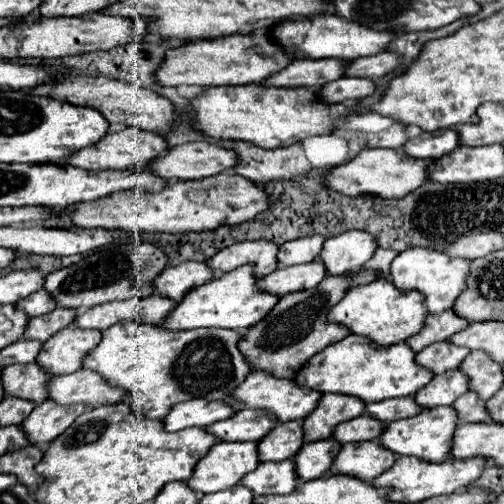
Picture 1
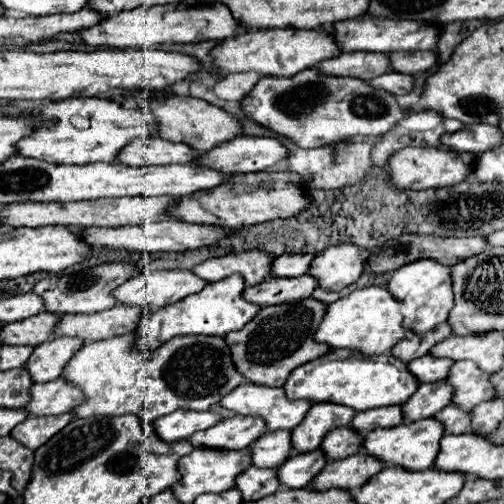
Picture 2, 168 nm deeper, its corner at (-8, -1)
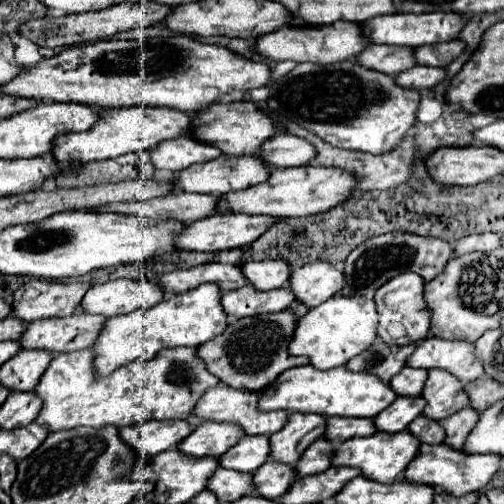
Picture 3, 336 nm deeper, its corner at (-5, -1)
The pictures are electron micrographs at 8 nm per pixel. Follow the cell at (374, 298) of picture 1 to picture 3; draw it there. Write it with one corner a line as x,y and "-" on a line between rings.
335,295
329,301
313,307
305,317
299,319
293,341
289,345
291,355
307,355
311,365
317,369
333,369
345,365
353,357
361,355
377,339
377,305
369,297
345,297

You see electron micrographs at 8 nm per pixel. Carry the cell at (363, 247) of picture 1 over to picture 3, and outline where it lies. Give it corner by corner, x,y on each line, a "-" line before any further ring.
327,261
309,263
291,273
291,289
299,301
317,307
337,295
345,285
345,273

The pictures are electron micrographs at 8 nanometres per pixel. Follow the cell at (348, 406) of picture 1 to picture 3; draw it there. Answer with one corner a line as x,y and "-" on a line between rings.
291,413
287,425
285,425
281,431
277,431
277,433
273,433
273,435
269,437
269,441
271,441
271,459
273,459
273,461
279,461
279,463
293,465
293,463
299,461
301,453
303,453
315,439
319,439
319,437
323,437
323,435
325,435
325,417
317,417
317,413
305,413
305,415
303,415
303,413

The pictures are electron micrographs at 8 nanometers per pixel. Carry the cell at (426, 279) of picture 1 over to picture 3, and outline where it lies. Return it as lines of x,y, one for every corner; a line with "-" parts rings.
401,273
401,277
393,277
375,293
375,303
379,311
379,337
389,345
407,345
429,335
431,315
423,297
425,281
417,277
417,273

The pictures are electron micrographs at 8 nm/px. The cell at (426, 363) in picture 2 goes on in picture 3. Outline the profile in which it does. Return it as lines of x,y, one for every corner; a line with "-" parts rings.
405,367
405,369
401,369
401,373
397,373
389,381
389,385
393,387
393,391
397,395
417,397
417,395
421,395
421,385
425,385
425,377
427,377
427,371
425,369

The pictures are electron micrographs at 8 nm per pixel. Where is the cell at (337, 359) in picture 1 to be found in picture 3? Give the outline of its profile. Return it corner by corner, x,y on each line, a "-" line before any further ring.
313,365
293,367
287,369
277,377
277,381
261,393
259,397
259,409
261,411
273,411
273,409
285,409
289,413
323,413
327,417
377,417
383,409
387,409
397,399
397,393
387,385
387,381
381,381
377,375
371,373
353,373
345,369
345,365
337,369
313,369

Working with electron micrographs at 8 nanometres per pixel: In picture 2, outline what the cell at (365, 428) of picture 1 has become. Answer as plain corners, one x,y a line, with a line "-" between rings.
348,427
334,429
322,439
320,449
324,451
324,457
328,461
338,461
338,459
350,457
360,451
360,435

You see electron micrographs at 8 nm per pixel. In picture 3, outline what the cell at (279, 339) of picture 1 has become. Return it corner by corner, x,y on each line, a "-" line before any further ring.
291,309
265,313
257,317
233,319
225,333
197,347
197,355
207,363
207,369
225,385
245,391
261,391
271,385
285,369
309,363
309,357
289,355
289,341
297,327
297,317

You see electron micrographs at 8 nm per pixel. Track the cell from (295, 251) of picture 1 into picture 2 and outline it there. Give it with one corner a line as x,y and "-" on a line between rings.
284,253
284,255
280,255
272,261
270,275
272,277
300,277
300,275
308,273
308,267
310,267
312,259
314,259
314,255

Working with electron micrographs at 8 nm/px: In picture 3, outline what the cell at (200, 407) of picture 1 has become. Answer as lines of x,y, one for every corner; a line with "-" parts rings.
145,421
141,425
121,427
121,439
135,447
143,457
155,457
161,451
167,451
179,445
189,433
191,425
181,421

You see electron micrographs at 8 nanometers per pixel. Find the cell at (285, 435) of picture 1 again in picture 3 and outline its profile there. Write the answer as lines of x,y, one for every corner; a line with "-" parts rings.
243,437
235,447
219,457
221,467
243,473
255,473
265,461
269,461
267,437

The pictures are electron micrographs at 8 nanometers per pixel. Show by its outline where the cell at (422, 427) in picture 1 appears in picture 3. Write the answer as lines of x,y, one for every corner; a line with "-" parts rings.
409,429
397,431
397,433
375,433
371,437
353,437
337,447
333,455
333,465
359,467
363,475
369,479
375,479
379,483
393,483
403,477
407,465
413,461
419,447
421,447
421,441
409,435

